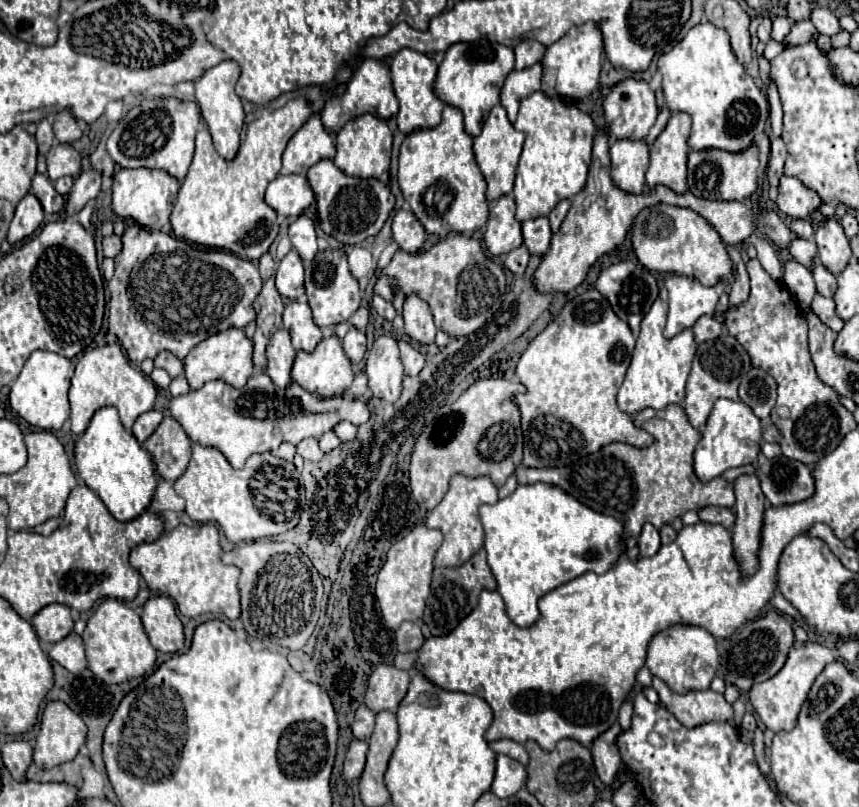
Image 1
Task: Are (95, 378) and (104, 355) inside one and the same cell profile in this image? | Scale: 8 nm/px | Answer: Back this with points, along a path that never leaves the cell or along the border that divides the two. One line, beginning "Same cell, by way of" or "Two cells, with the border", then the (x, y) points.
Same cell, by way of (89, 364)

